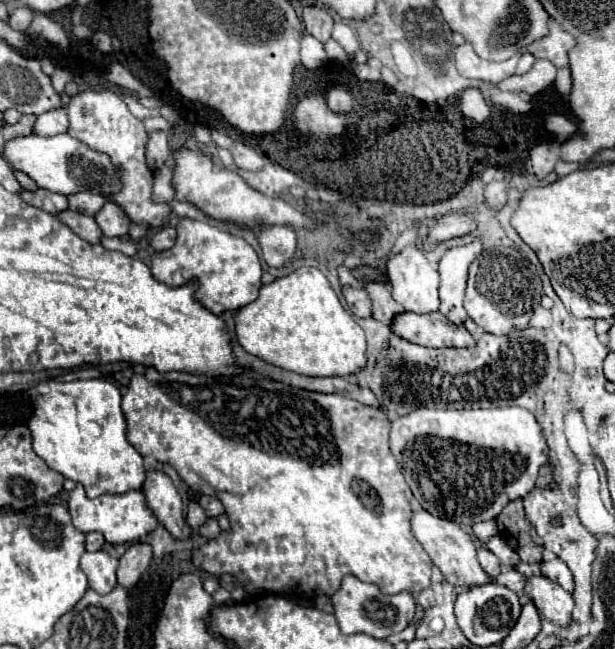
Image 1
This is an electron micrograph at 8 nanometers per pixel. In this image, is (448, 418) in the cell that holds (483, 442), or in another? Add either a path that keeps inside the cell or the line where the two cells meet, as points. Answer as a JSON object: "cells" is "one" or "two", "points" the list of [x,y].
{"cells":"one","points":[[468,425]]}

